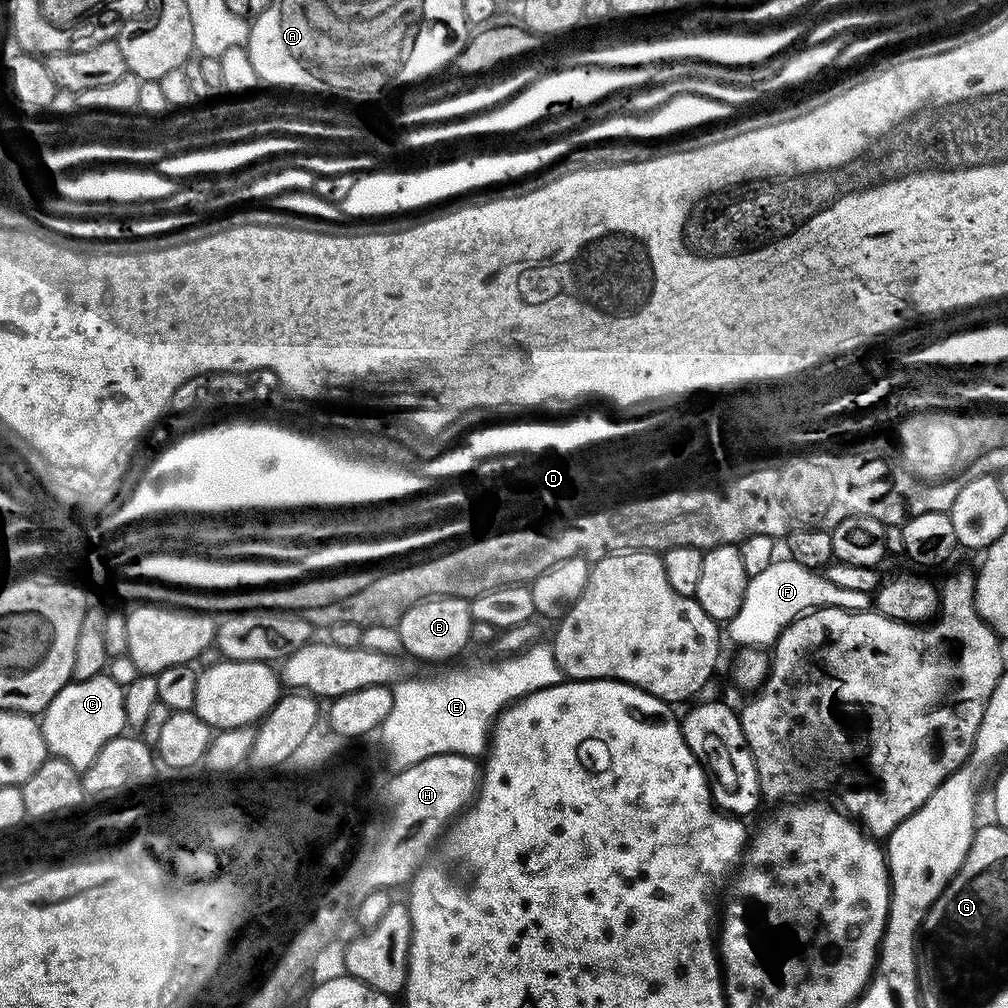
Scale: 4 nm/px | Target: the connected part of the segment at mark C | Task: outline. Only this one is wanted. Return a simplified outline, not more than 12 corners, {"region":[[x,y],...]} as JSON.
{"region":[[73,679],[38,720],[49,753],[90,767],[125,731],[124,688]]}

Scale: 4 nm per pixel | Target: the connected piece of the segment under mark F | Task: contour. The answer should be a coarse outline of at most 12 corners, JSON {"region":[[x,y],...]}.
{"region":[[778,558],[749,577],[726,634],[771,647],[815,608],[867,611],[869,593]]}

